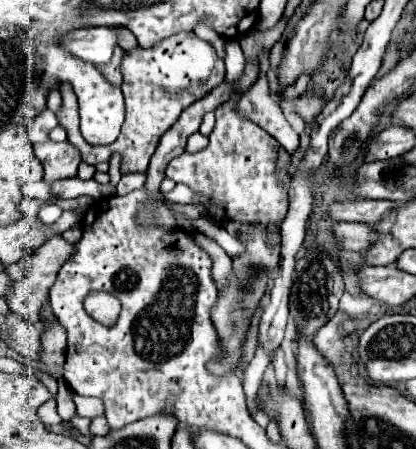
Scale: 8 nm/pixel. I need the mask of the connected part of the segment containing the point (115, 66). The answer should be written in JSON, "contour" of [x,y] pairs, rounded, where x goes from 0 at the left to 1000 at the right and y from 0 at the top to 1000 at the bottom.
{"contour":[[[276,107],[272,111],[272,125],[267,125],[267,134],[262,134],[262,143],[248,143],[248,147],[238,147],[243,151],[243,165],[257,174],[257,178],[267,178],[267,187],[272,192],[291,192],[291,129],[296,129],[296,107]]]}

